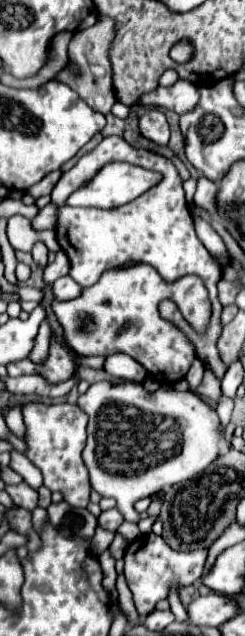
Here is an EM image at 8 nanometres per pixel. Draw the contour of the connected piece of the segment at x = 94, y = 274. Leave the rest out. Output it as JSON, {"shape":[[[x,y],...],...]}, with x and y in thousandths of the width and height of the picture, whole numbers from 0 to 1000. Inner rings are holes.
{"shape":[[[441,214],[384,236],[343,242],[310,255],[302,264],[261,270],[237,283],[237,289],[220,292],[212,321],[229,321],[229,327],[237,327],[229,371],[237,371],[245,390],[269,396],[269,403],[286,409],[286,434],[327,450],[376,450],[384,443],[400,443],[400,437],[424,425],[465,421],[465,418],[498,418],[531,409],[596,412],[596,415],[629,418],[669,440],[718,440],[759,431],[816,434],[833,440],[833,450],[841,450],[841,456],[857,462],[857,475],[865,475],[865,503],[857,503],[849,522],[824,528],[800,525],[776,516],[776,509],[751,506],[743,494],[727,491],[727,484],[710,478],[661,481],[653,497],[686,506],[710,506],[710,513],[735,516],[751,522],[751,528],[767,528],[767,535],[800,547],[800,563],[816,569],[841,569],[841,575],[865,582],[865,588],[890,597],[906,597],[931,582],[931,575],[906,569],[906,560],[882,544],[882,538],[906,525],[906,506],[898,506],[906,478],[890,475],[890,456],[882,456],[882,447],[906,437],[906,418],[873,409],[873,403],[800,374],[800,365],[784,355],[784,336],[776,336],[767,318],[751,311],[743,286],[751,283],[735,280],[718,261],[678,245],[653,245],[653,242],[588,236],[588,233],[547,233],[498,214]],[[465,252],[531,255],[531,258],[580,261],[596,267],[637,267],[645,274],[661,274],[661,283],[637,292],[620,292],[612,299],[596,299],[580,308],[563,308],[563,314],[506,321],[506,324],[482,324],[482,327],[457,327],[457,330],[286,327],[269,321],[269,311],[310,296],[310,277],[384,277],[400,270],[400,261],[424,261]]]}

